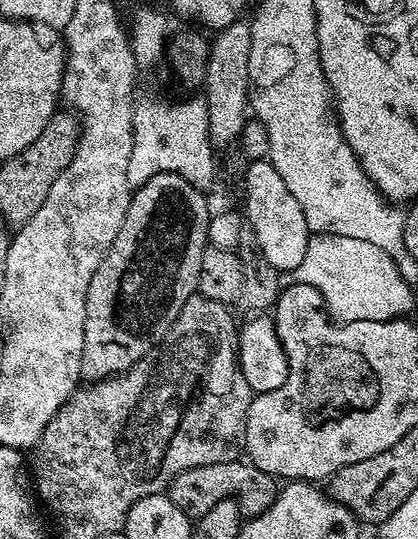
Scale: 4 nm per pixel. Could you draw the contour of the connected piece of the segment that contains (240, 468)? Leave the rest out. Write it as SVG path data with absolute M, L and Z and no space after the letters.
M238 458L231 462L219 462L211 466L195 466L191 470L183 470L183 474L179 474L170 482L167 495L169 500L175 502L175 506L179 506L179 510L183 510L183 514L187 514L190 518L207 514L207 510L211 510L215 502L223 502L230 498L236 500L241 507L242 517L248 518L263 514L263 510L267 510L267 506L275 502L278 491L279 484L274 477L259 470L254 464Z

